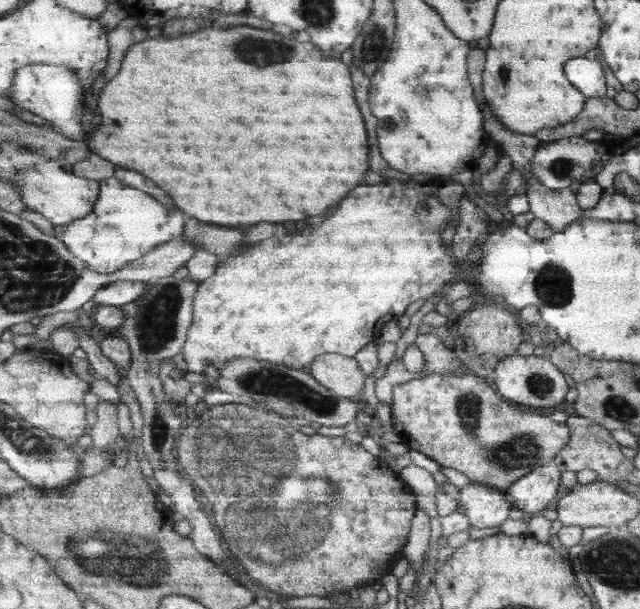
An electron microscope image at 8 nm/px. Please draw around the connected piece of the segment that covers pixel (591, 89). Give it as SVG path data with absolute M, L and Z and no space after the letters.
M584 57L570 58L564 66L566 78L582 92L586 98L604 97L606 80L599 60Z

